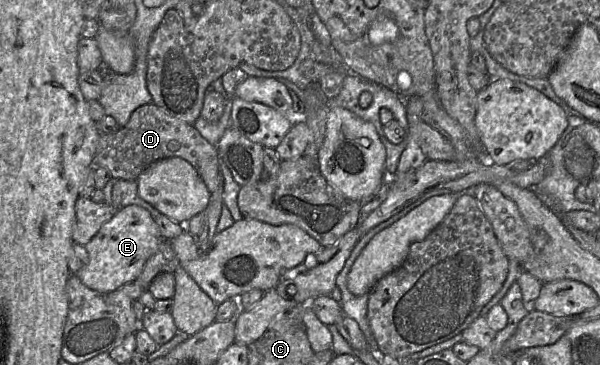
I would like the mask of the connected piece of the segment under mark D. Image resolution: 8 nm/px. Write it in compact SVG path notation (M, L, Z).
M154 103L137 108L128 123L112 134L100 134L93 167L107 168L112 178L137 180L139 175L152 163L172 157L189 162L198 172L210 193L219 184L219 155L201 134L182 120L171 117Z

